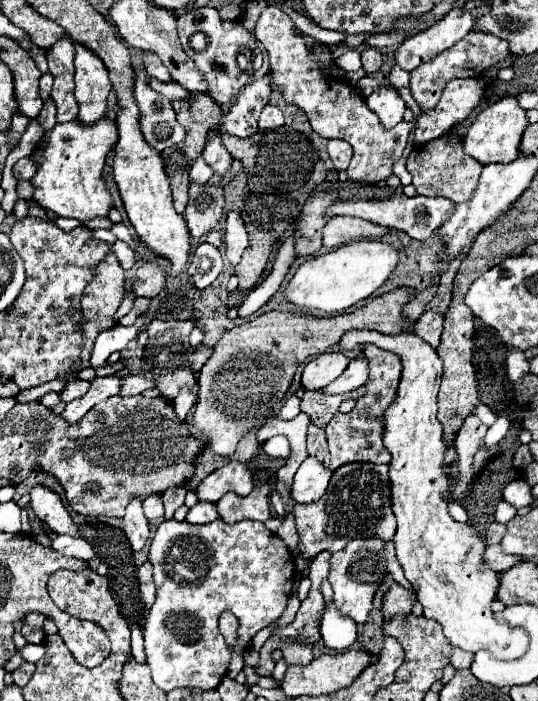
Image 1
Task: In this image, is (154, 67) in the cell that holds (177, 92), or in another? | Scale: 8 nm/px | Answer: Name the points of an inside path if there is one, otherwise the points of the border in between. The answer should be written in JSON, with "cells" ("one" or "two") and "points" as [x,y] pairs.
{"cells":"two","points":[[148,78],[158,79],[161,80],[163,83],[168,83],[172,80]]}

